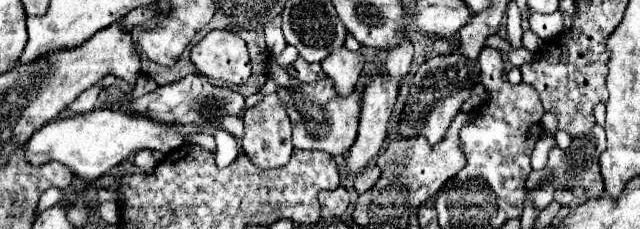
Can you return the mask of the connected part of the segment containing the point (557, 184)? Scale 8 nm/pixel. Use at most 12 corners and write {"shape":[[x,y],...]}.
{"shape":[[600,125],[554,147],[526,179],[538,211],[556,189],[598,199],[604,193]]}

